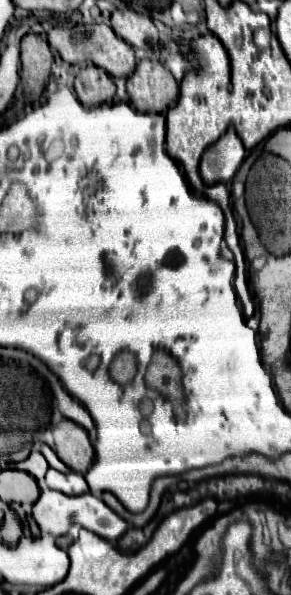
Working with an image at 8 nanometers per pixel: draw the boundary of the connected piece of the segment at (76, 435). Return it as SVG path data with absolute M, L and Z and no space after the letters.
M62 419L54 425L54 451L56 455L74 471L74 473L86 473L88 467L94 461L94 447L88 439L88 433L84 427L76 425L74 421Z

